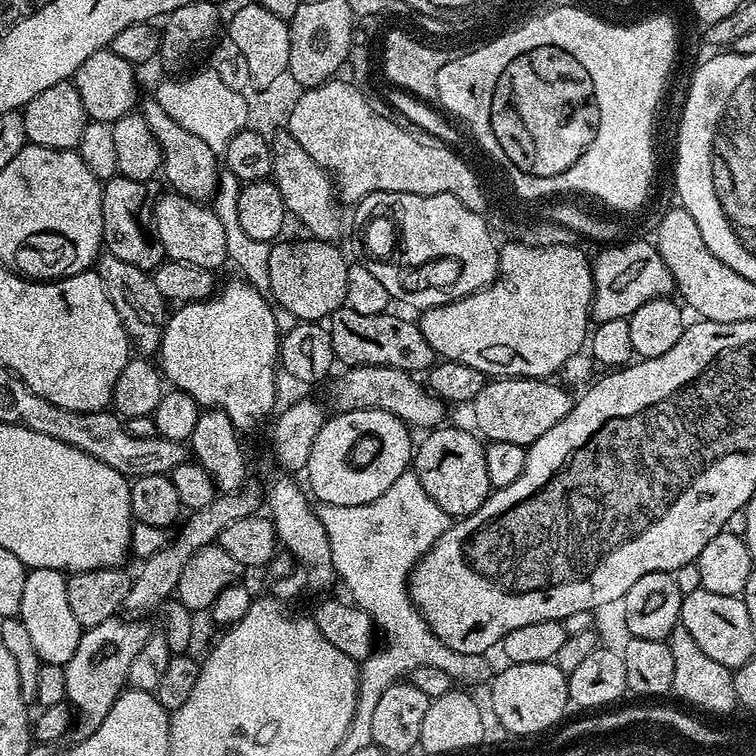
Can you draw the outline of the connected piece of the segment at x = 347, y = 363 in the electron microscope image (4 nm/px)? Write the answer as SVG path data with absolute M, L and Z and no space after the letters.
M346 306L340 307L327 321L330 342L334 346L337 361L344 368L358 366L390 366L413 374L427 373L438 357L426 342L419 323L404 316L392 316L391 311L382 314L358 314Z

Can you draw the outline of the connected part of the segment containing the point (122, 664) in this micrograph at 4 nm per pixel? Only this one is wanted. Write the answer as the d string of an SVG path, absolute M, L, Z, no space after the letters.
M120 619L98 622L98 626L83 629L78 650L74 650L74 658L63 664L66 674L64 694L74 713L76 740L85 740L90 734L94 734L94 730L98 730L98 726L102 726L106 714L110 714L110 706L114 706L120 693L125 691L134 654L138 654L138 650L142 650L142 646L146 646L148 641L150 629L140 621L143 619Z

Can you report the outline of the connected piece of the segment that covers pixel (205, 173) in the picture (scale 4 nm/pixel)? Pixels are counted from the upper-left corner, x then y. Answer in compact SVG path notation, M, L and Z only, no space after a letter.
M148 98L145 102L142 115L160 147L162 176L168 179L168 184L172 187L169 189L177 196L201 202L211 201L216 194L216 183L220 181L222 171L218 163L218 153L210 150L210 146L206 146L202 138L178 126L178 122L174 122L174 118L170 118L170 114L166 114L166 110L162 110L162 106L154 98Z

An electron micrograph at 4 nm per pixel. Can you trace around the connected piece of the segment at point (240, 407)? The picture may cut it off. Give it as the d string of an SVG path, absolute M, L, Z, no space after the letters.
M236 279L225 287L223 285L207 300L179 305L169 315L160 343L158 367L165 381L175 391L190 394L190 398L194 398L201 409L219 408L228 415L230 422L234 422L237 430L247 434L251 428L258 427L268 415L271 417L277 407L276 372L278 376L282 334L276 325L276 313L269 297L257 291L246 280Z

